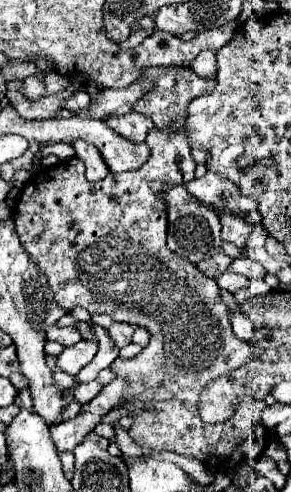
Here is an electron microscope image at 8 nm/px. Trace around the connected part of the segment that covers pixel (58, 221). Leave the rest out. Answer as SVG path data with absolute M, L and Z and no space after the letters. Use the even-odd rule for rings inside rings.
M152 128L146 142L150 148L150 158L136 172L108 174L100 182L88 182L84 176L84 162L80 158L72 158L60 162L52 170L34 174L16 202L16 232L24 250L28 250L28 254L38 262L40 272L48 276L48 284L56 296L58 306L68 312L76 306L82 306L90 314L108 314L112 320L146 326L150 330L150 343L140 354L132 359L118 357L110 366L116 376L122 376L132 384L132 394L112 410L126 410L132 404L144 402L152 404L150 408L132 412L134 422L128 432L134 442L150 450L168 450L196 458L214 472L230 472L230 468L236 464L252 462L264 452L270 438L262 422L262 410L266 404L240 404L230 422L208 426L198 416L196 400L210 380L224 376L228 370L236 370L248 362L252 356L252 346L232 332L228 308L218 294L216 280L204 276L196 266L188 264L186 258L174 254L166 246L168 220L166 204L162 204L162 192L172 186L184 186L190 182L196 168L184 130L162 132Z

